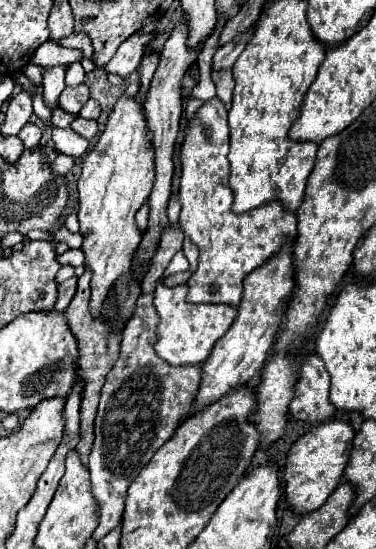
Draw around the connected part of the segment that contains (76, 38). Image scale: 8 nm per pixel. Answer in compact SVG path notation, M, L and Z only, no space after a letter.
M74 33L70 37L66 37L66 41L60 41L60 45L64 47L76 47L76 49L82 49L84 51L84 57L86 59L94 59L94 47L90 43L90 37L86 33Z

